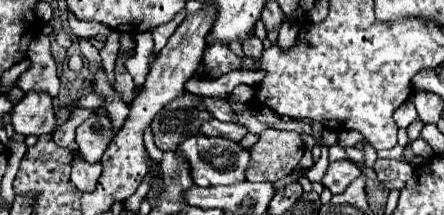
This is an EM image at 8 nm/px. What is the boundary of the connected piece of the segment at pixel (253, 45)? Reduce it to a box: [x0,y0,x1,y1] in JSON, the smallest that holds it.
[241,36,263,58]

